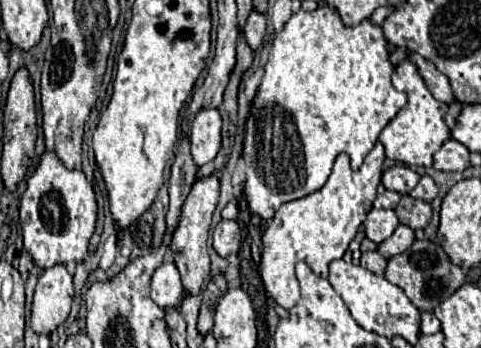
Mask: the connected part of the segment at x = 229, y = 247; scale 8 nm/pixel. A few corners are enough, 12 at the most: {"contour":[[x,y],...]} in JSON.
{"contour":[[221,221],[213,229],[213,249],[219,257],[239,251],[237,221]]}

